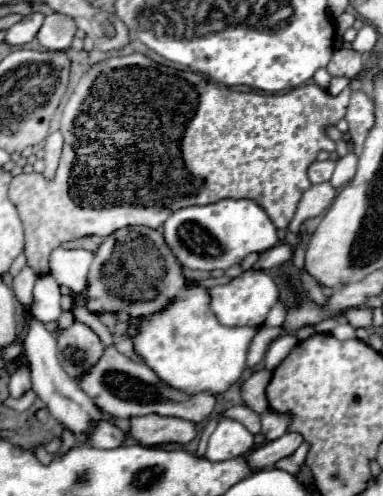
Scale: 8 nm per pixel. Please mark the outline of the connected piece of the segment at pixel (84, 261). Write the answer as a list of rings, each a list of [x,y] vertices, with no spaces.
[[[56,248],[50,260],[50,274],[58,284],[82,294],[86,288],[86,274],[92,262],[92,252],[82,248]]]

